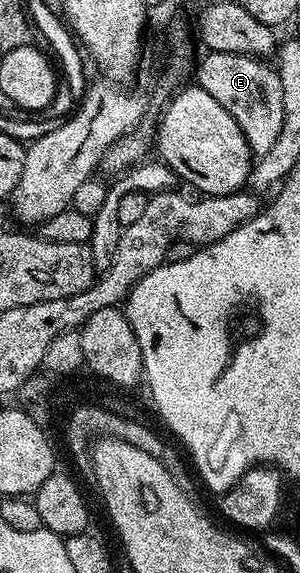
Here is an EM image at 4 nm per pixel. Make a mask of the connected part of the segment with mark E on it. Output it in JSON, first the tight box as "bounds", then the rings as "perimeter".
{"bounds":[196,51,283,154],"perimeter":[[[209,51],[204,55],[206,57],[197,65],[196,84],[237,120],[254,154],[269,151],[279,138],[283,124],[283,87],[278,70],[264,60],[238,53]]]}

